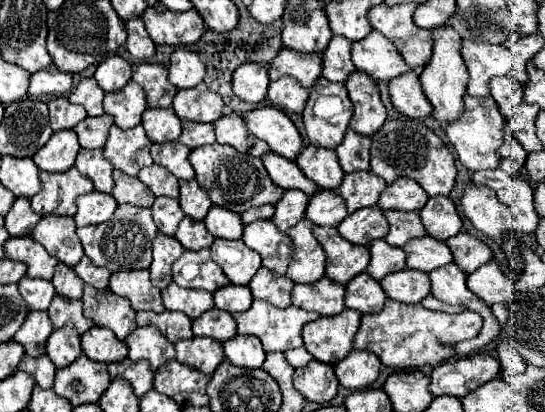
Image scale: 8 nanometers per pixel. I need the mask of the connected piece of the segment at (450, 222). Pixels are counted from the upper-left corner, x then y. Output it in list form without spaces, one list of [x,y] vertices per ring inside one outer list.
[[[434,196],[420,210],[428,236],[446,242],[462,230],[462,220],[456,212],[454,202],[448,196]]]

